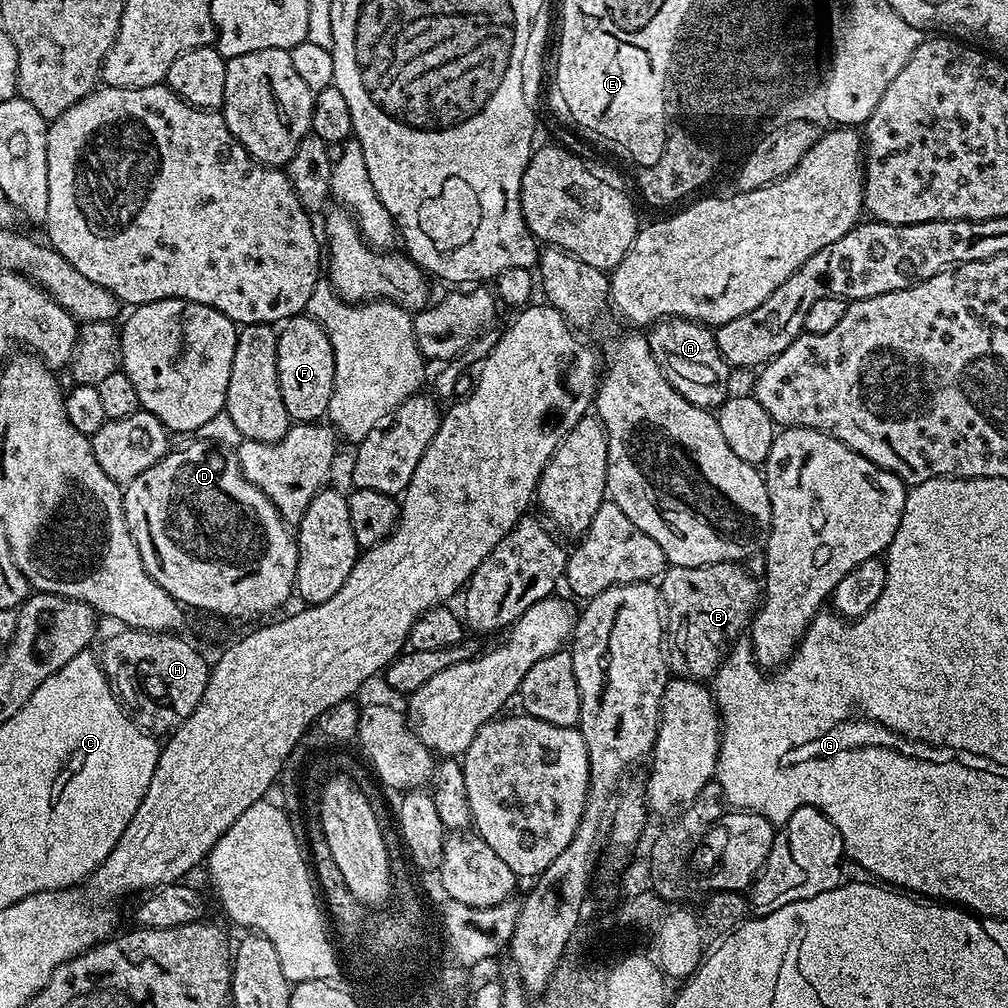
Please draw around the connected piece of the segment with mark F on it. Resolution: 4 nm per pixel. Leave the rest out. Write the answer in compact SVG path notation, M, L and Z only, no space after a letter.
M301 314L285 328L288 329L280 336L278 368L286 408L293 421L319 421L321 418L327 417L328 407L336 391L335 350L332 348L328 332L319 320L311 315Z

